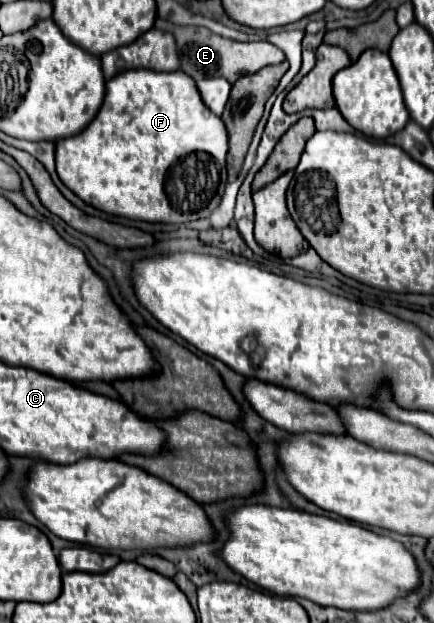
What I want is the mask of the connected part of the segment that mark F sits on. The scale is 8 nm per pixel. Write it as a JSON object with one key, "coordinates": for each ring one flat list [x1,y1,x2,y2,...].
{"coordinates":[[139,68,113,76,107,82,105,100,93,122,79,134,55,142,57,174,83,202,115,216,169,224,207,218,217,208,227,182,225,156,227,132,223,120,205,108,195,80,181,70,155,72]]}

